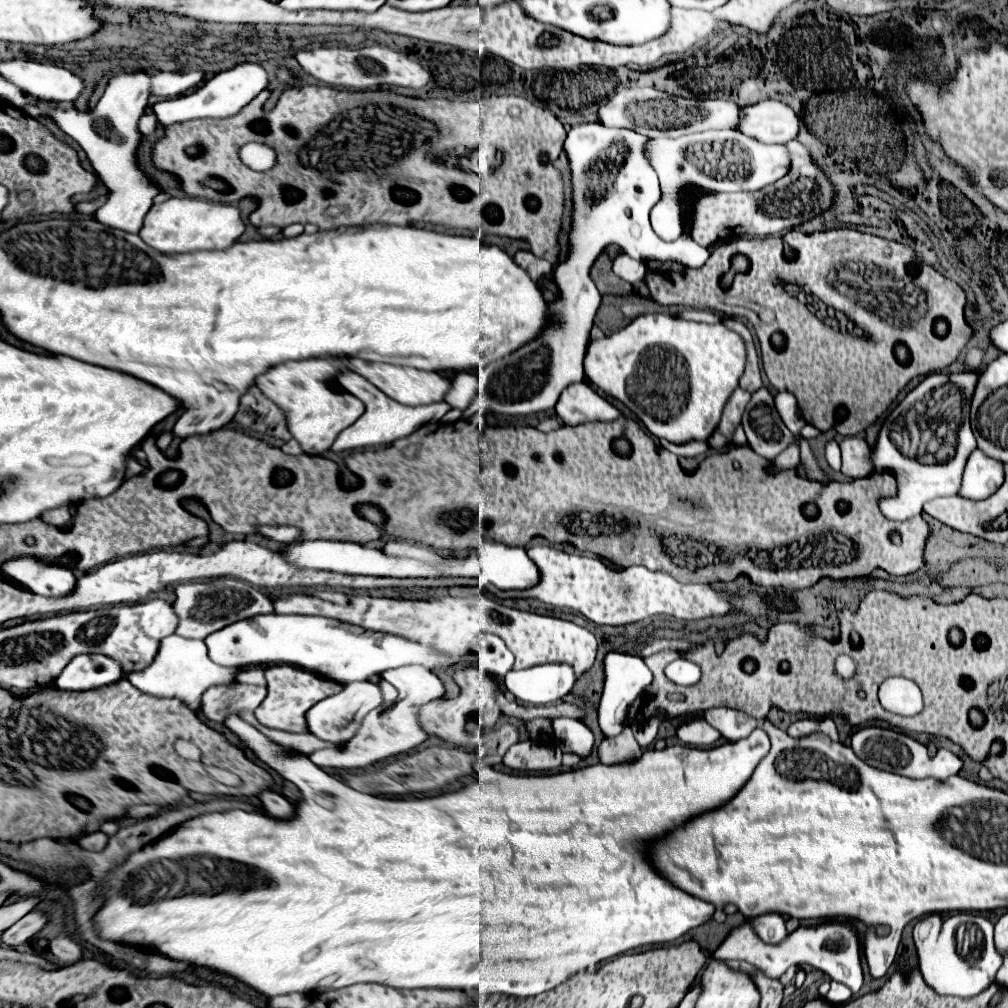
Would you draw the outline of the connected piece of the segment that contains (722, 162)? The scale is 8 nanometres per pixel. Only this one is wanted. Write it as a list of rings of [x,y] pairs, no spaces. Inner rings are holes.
[[[709,130],[679,138],[655,138],[651,144],[647,144],[647,156],[651,158],[653,168],[663,184],[661,200],[651,210],[651,226],[655,234],[667,242],[677,240],[683,234],[683,196],[687,190],[695,188],[699,192],[757,192],[777,182],[791,170],[791,158],[785,144],[763,144],[757,138],[735,130]]]

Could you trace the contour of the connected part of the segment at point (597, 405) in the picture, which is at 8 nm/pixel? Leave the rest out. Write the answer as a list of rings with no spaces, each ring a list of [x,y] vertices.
[[[575,382],[564,389],[555,410],[563,424],[571,426],[591,420],[615,420],[621,416],[619,410],[591,390],[587,382]]]

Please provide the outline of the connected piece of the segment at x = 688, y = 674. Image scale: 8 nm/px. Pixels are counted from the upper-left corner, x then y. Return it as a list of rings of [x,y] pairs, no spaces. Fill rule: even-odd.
[[[677,658],[673,660],[667,668],[665,668],[665,674],[675,682],[675,684],[681,684],[681,686],[693,686],[701,680],[701,668],[687,660],[687,658]]]

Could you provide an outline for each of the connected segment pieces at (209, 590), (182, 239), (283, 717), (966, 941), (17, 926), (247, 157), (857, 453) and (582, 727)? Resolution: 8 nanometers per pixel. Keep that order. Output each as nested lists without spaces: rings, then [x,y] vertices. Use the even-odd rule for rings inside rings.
[[[215,578],[207,582],[193,582],[193,584],[181,584],[175,590],[175,602],[173,608],[177,606],[177,616],[179,616],[179,628],[177,634],[183,638],[195,638],[195,640],[205,640],[209,634],[235,624],[239,620],[249,620],[251,616],[259,614],[275,614],[273,602],[253,588],[251,584],[235,578]]]
[[[169,198],[163,204],[153,204],[145,216],[139,236],[163,254],[195,252],[195,250],[225,250],[245,230],[239,210],[231,204],[217,204],[201,198]]]
[[[277,664],[266,668],[265,678],[267,678],[267,698],[255,710],[255,716],[261,724],[285,732],[307,732],[305,712],[319,700],[337,694],[343,689],[343,685],[338,682],[328,678],[319,679],[312,672],[291,664]]]
[[[929,914],[913,926],[912,936],[919,958],[919,972],[927,986],[939,996],[977,996],[995,982],[995,974],[1003,964],[1003,954],[993,942],[993,924],[977,914]]]
[[[33,910],[27,916],[23,916],[19,922],[15,922],[11,928],[7,928],[3,932],[3,942],[7,946],[19,946],[25,944],[27,940],[31,940],[33,936],[37,936],[41,930],[45,930],[49,924],[49,914],[47,912],[39,912]]]
[[[249,142],[239,148],[239,158],[241,162],[251,168],[251,170],[271,170],[275,166],[275,150],[271,146],[261,144],[261,142]]]
[[[843,438],[841,446],[841,454],[843,454],[843,466],[841,472],[845,476],[851,478],[861,478],[861,476],[869,476],[873,466],[869,462],[869,444],[863,438]]]
[[[558,717],[552,722],[553,736],[563,752],[575,752],[585,758],[594,745],[593,732],[581,721]]]

